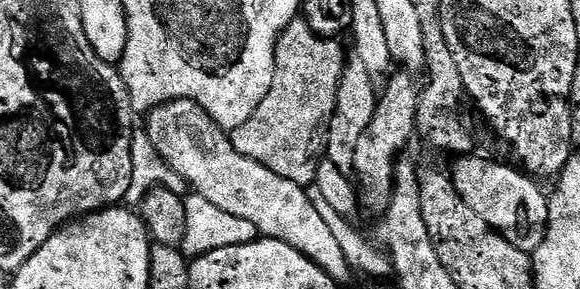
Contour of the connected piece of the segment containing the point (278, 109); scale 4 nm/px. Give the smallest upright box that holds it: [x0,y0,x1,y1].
[231,18,347,186]

